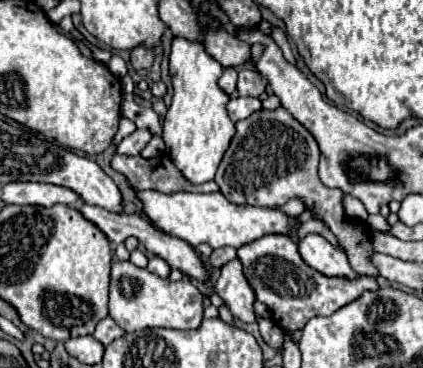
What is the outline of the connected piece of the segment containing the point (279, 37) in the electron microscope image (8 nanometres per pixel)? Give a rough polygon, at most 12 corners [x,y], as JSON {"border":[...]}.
{"border":[[274,27],[272,39],[286,61],[296,65],[290,43],[282,29]]}

